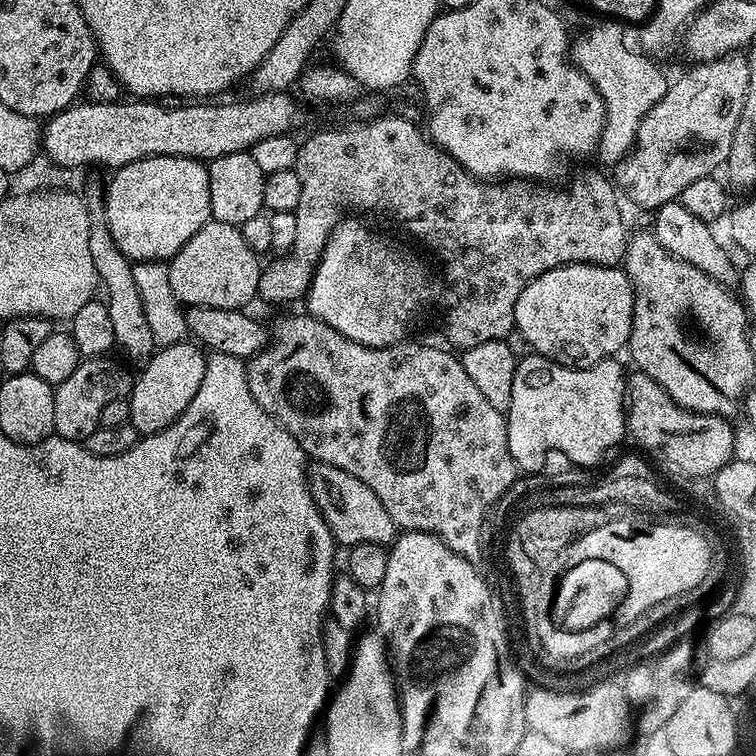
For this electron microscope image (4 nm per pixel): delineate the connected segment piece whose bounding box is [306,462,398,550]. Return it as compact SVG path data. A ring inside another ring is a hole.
M313 463L306 472L308 489L316 503L316 509L322 514L326 526L330 526L332 536L337 545L351 550L358 544L391 545L398 535L398 529L394 518L386 514L386 506L378 502L378 494L354 478L354 474L346 474L346 470L338 470L338 466ZM313 467L313 468L312 468Z

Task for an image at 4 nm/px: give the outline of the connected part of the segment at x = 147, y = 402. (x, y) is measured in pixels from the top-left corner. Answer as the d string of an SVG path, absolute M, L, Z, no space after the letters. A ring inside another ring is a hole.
M199 343L168 344L153 352L135 377L128 401L128 418L140 434L149 436L169 428L190 406L208 369L208 356Z

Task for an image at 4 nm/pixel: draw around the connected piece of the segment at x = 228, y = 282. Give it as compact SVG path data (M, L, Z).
M209 219L167 265L170 290L174 290L181 305L244 310L252 299L257 299L262 260L246 244L241 229L235 224Z

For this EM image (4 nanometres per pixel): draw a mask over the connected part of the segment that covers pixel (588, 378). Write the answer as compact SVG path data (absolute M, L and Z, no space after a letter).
M529 354L517 363L514 394L510 394L510 406L506 413L510 454L517 469L528 474L539 473L547 452L561 452L576 464L596 464L620 439L625 439L626 371L618 361L609 358L588 368L573 368L567 364L555 364L545 356Z

